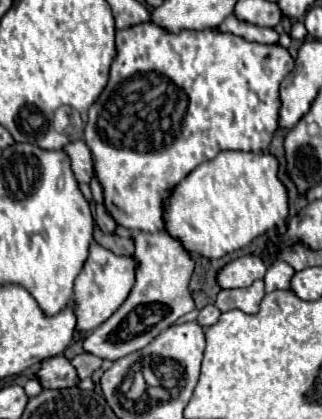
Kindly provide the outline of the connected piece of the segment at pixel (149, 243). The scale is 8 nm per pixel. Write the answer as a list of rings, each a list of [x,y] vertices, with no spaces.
[[[117,227],[117,235],[125,235],[135,243],[135,257],[139,259],[137,281],[127,297],[127,301],[103,323],[99,325],[83,343],[87,353],[93,353],[101,359],[117,361],[133,351],[149,345],[161,331],[177,323],[183,315],[195,309],[195,303],[189,293],[189,279],[195,269],[193,255],[183,247],[183,243],[169,233],[147,235],[143,231],[131,231]]]

